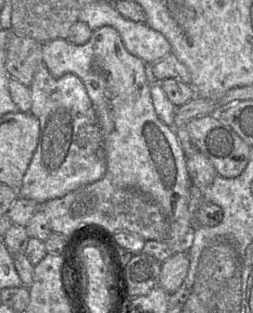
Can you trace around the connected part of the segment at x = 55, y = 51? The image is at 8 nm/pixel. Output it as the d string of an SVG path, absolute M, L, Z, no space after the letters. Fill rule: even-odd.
M111 26L93 31L83 45L75 45L67 39L42 44L43 64L53 77L70 73L83 82L97 112L107 175L113 185L139 191L156 203L169 221L165 243L174 253L188 253L195 231L188 211L193 183L186 167L187 157L174 128L166 126L155 112L145 63L128 52L118 31Z

